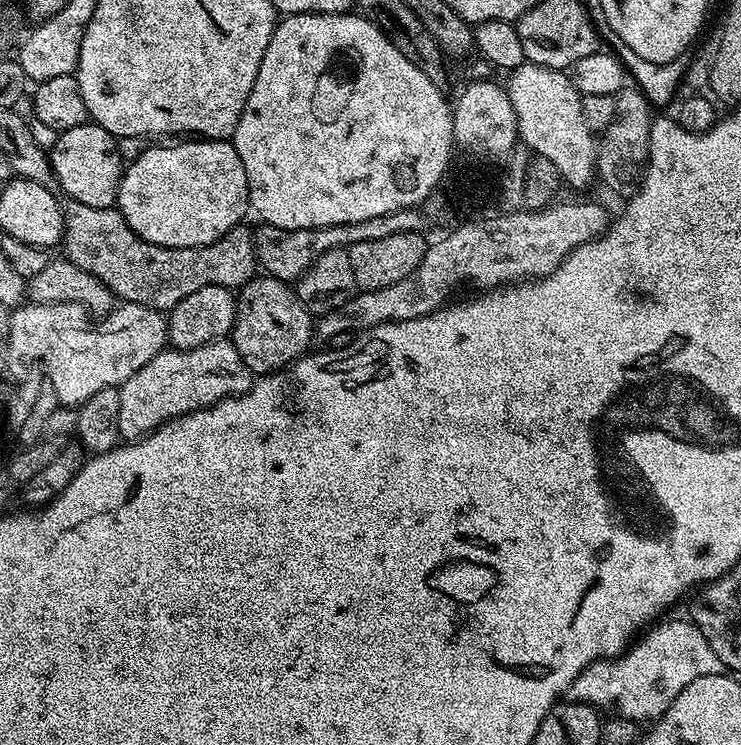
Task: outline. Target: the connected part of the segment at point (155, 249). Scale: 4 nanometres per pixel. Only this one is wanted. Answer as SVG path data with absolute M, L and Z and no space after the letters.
M71 198L62 204L64 213L63 255L74 266L94 274L112 291L113 297L129 304L141 304L164 314L182 298L202 290L202 286L222 286L238 290L258 272L253 229L237 226L206 246L171 248L146 242L130 230L120 209L113 206L86 206Z

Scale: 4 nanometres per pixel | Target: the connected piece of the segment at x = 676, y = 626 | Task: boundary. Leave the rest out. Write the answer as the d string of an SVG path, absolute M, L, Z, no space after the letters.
M672 620L663 624L653 627L640 638L645 640L637 639L624 655L595 660L586 666L586 670L582 670L582 674L578 674L568 687L567 699L604 712L606 710L621 720L652 722L667 710L682 690L686 690L686 686L690 686L690 682L694 682L694 678L719 676L725 671L725 657L714 654L710 642L706 642L695 622L688 621L687 624L684 620Z

